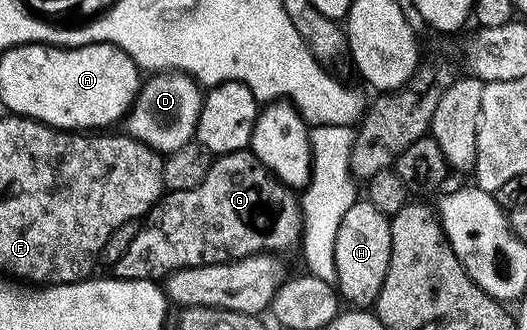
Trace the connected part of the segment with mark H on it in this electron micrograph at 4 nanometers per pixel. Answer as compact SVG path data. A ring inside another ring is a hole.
M358 199L348 208L340 222L335 243L335 282L343 302L351 301L354 307L370 307L380 295L384 275L388 275L392 235L390 217L376 211L372 203Z

